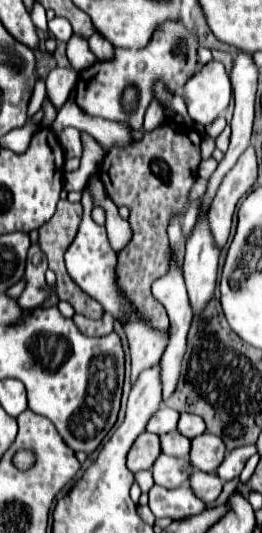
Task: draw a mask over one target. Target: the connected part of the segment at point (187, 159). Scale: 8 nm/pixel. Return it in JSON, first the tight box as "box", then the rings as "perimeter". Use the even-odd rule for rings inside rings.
{"box":[102,121,200,329],"perimeter":[[[164,121],[152,133],[146,133],[142,141],[134,141],[128,149],[112,149],[106,155],[106,173],[102,173],[104,187],[116,205],[130,209],[130,225],[134,237],[128,247],[118,253],[118,277],[120,287],[134,305],[150,317],[152,325],[168,329],[168,313],[160,301],[154,299],[150,285],[164,277],[170,267],[170,243],[166,227],[174,217],[182,217],[188,207],[190,189],[196,183],[200,167],[200,135],[196,129],[182,123]]]}

